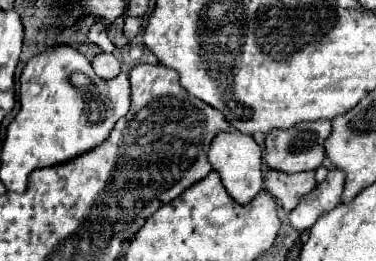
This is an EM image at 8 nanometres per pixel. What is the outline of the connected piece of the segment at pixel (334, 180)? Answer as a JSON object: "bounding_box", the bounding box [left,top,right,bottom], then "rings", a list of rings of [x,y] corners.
{"bounding_box":[289,168,345,232],"rings":[[[339,168],[329,170],[327,180],[323,184],[317,184],[313,192],[309,192],[305,198],[301,198],[299,206],[289,214],[289,222],[295,230],[303,232],[309,230],[321,214],[333,210],[341,202],[345,184],[345,174]]]}

